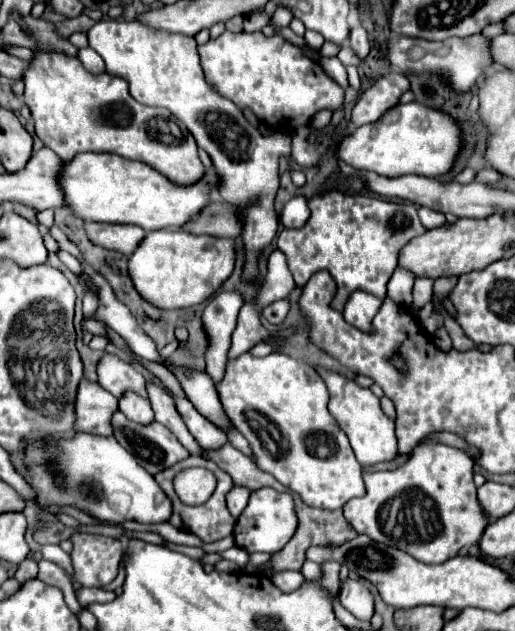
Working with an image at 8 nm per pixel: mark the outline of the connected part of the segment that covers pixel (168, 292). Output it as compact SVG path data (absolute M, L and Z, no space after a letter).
M186 230L148 232L130 256L132 282L140 296L158 308L190 308L208 300L234 272L236 244L228 238L196 236Z

